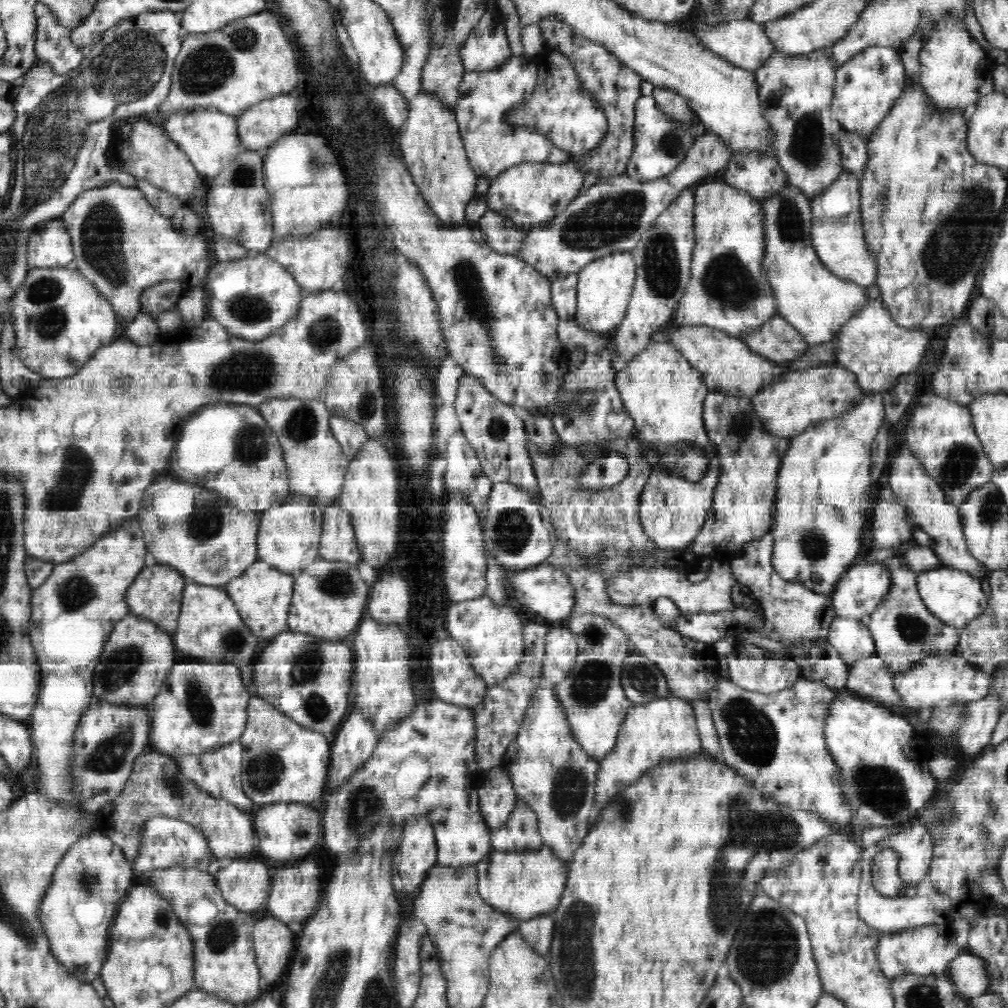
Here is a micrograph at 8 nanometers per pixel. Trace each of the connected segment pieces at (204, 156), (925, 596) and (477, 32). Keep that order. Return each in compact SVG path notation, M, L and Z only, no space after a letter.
M193 106L191 109L180 109L177 113L170 114L166 119L166 133L188 155L198 173L212 178L220 174L242 150L237 117L222 113L216 107Z
M944 566L917 573L917 589L930 613L934 613L945 623L954 625L959 631L967 622L978 618L988 602L980 579L965 571Z
M492 10L486 11L463 42L459 56L466 73L488 73L513 56L506 29Z

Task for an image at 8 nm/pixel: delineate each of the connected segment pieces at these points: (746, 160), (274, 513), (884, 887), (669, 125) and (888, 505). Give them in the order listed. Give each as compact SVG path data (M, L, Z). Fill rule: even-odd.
M768 154L732 155L725 168L726 183L750 193L753 199L761 202L791 186L786 170Z
M289 500L262 512L257 534L257 560L294 575L310 566L319 557L322 512L318 505L300 500Z
M885 849L874 858L871 868L873 885L879 894L886 898L904 896L914 898L918 892L917 881L902 881L899 874L900 855L894 850ZM911 883L911 886L907 886Z
M641 95L636 100L635 108L634 151L624 172L636 181L666 177L666 174L674 173L687 158L695 140L692 128L668 119L666 113L656 105L656 99Z
M882 488L874 506L872 548L900 546L903 541L911 539L912 528L918 526L915 526L910 514L895 500L893 491Z

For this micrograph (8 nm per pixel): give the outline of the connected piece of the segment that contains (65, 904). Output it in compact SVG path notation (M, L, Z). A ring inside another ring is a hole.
M95 829L84 839L76 842L66 852L59 866L56 866L38 915L46 939L50 943L50 953L54 954L75 978L82 978L82 981L91 983L101 974L108 954L109 930L118 908L132 887L132 878L134 878L133 868L126 861L125 852L109 836Z

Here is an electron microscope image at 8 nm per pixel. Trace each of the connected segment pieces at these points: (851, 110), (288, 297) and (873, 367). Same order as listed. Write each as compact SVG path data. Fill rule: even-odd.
M870 45L837 68L832 114L844 131L856 131L866 140L889 113L903 90L904 65L900 54L887 46Z
M265 252L234 261L217 261L207 276L204 289L208 292L210 314L230 333L251 341L259 341L285 325L297 312L304 297L302 287L290 270L274 261Z
M870 298L862 310L854 314L854 322L850 322L850 326L842 325L832 342L838 348L836 364L854 373L864 392L886 392L903 375L916 373L926 358L930 338L924 330L908 330L898 325L882 300Z

